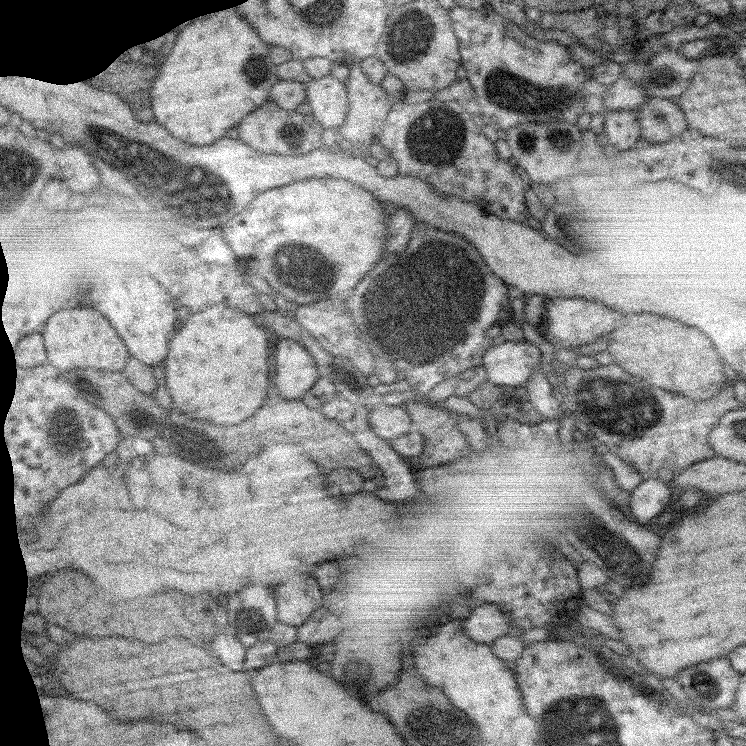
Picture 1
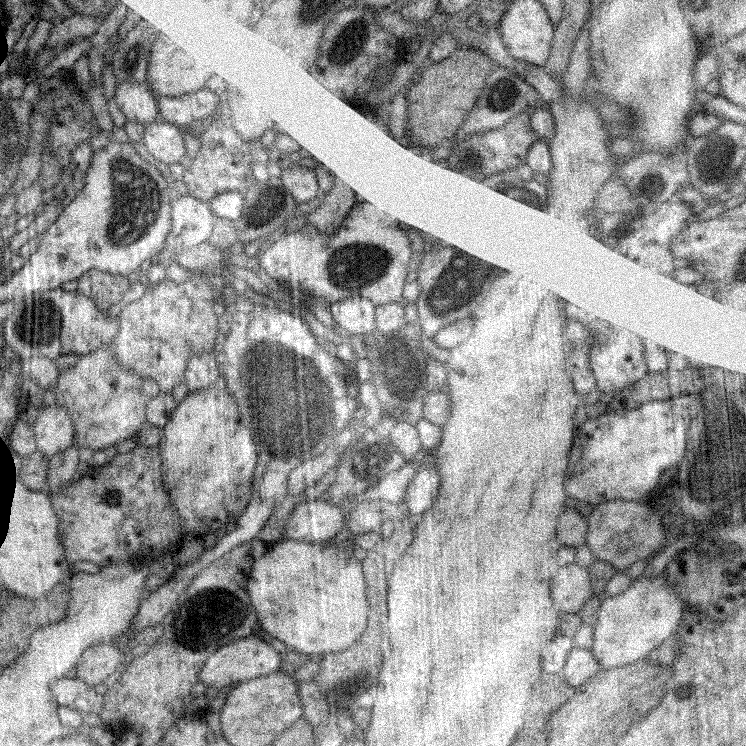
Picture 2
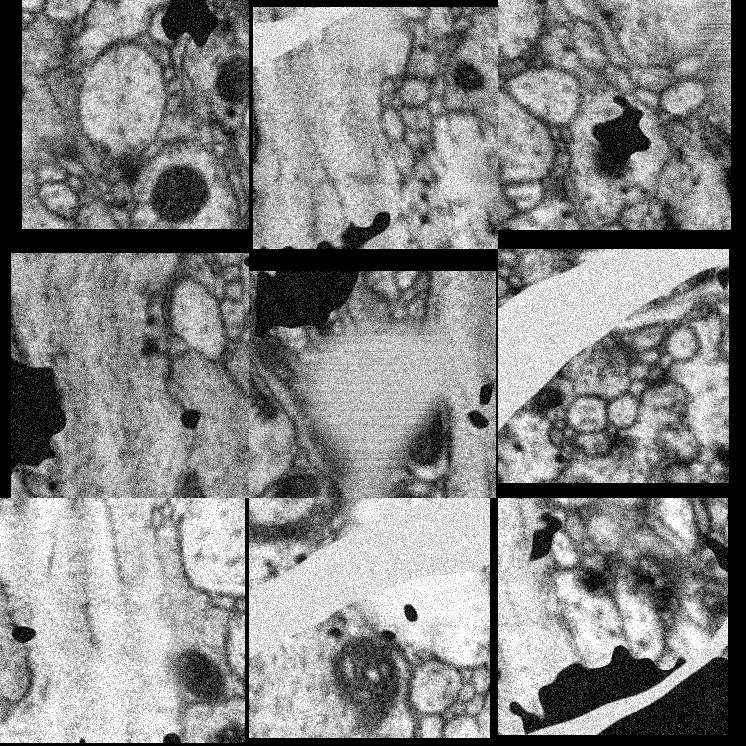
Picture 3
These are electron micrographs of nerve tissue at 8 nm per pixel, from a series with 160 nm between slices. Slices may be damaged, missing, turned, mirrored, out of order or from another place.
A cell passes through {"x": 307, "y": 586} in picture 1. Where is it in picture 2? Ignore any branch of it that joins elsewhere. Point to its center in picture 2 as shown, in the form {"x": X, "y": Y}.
{"x": 570, "y": 588}

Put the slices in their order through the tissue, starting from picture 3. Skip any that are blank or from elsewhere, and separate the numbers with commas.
3, 2, 1

